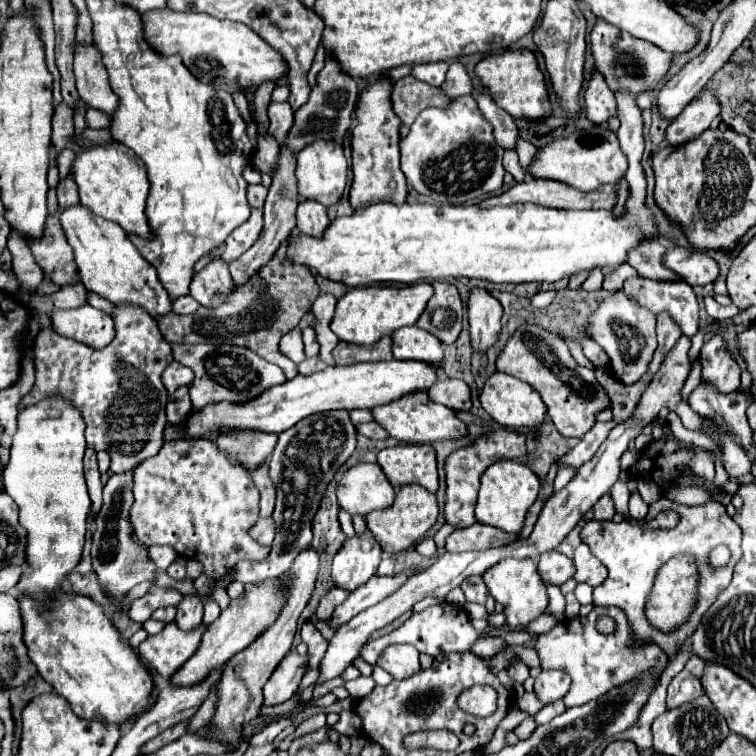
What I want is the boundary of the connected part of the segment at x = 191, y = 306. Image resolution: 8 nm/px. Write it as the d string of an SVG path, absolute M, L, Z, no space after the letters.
M181 297L181 299L175 299L173 301L173 311L179 313L179 315L185 315L185 313L193 313L195 309L199 307L199 303L193 299L193 297Z

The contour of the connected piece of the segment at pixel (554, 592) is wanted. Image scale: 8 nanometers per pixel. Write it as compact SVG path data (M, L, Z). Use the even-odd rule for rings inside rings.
M547 585L547 595L549 595L549 603L547 603L547 609L545 613L557 617L557 619L563 619L563 611L565 611L565 597L561 595L559 587L555 585Z

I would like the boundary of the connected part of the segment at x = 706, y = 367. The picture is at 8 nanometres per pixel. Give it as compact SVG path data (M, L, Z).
M715 333L705 345L701 347L701 365L703 365L703 379L713 379L721 391L733 391L739 385L739 363L733 359L733 353L727 349L723 337Z

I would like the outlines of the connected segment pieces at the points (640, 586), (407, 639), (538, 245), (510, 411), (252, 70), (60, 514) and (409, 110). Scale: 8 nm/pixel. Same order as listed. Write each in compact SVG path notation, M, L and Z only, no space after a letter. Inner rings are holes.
M661 497L659 501L649 505L647 515L655 517L659 511L665 509L673 509L681 515L681 521L675 529L651 529L645 527L645 521L637 521L637 519L625 519L621 523L587 521L585 527L581 529L581 541L609 569L609 577L599 587L593 589L593 605L619 607L627 615L631 635L637 643L645 643L645 641L653 643L655 639L657 645L665 651L665 655L673 657L677 649L683 647L683 641L689 635L693 635L693 631L699 627L701 617L713 605L717 595L731 583L733 567L741 559L741 529L727 515L725 507L715 501L687 507ZM717 545L727 545L731 551L731 559L723 567L713 567L709 563L709 551ZM677 551L693 551L693 555L697 555L697 563L701 563L701 599L697 603L697 611L693 611L693 619L689 619L689 623L681 627L681 631L677 631L673 639L665 639L665 635L657 635L657 631L649 631L649 627L645 627L645 619L641 619L641 607L645 607L645 599L649 595L649 587L653 585L653 575L657 573L657 567L661 567L661 563L665 563L669 555L677 555Z
M441 603L441 605L433 605L425 611L413 613L399 629L391 631L385 637L379 639L369 639L365 643L365 647L361 649L361 657L365 657L365 661L369 665L377 663L377 657L381 655L381 651L387 645L393 643L411 643L417 647L419 653L427 653L431 657L437 657L439 653L453 653L453 651L471 651L471 645L479 639L479 633L473 629L473 625L469 623L469 617L465 613L463 607L451 605L451 603Z
M619 89L615 91L615 99L617 99L617 117L621 119L621 127L617 131L619 135L619 141L621 141L621 149L625 151L627 159L629 159L629 169L625 173L627 181L629 181L629 199L627 199L627 211L621 219L613 219L611 211L553 211L553 209L547 209L547 207L537 207L537 205L531 205L531 203L515 203L515 205L509 205L509 207L491 207L491 209L479 209L479 207L453 207L453 205L429 205L429 203L403 203L403 205L393 205L393 203L377 203L377 205L371 205L371 207L365 207L363 211L355 211L353 215L349 217L337 217L335 221L329 223L329 227L325 229L325 233L321 237L311 237L311 235L305 235L301 233L299 229L295 229L291 233L291 239L287 243L287 259L291 263L297 263L297 265L305 265L309 267L311 271L315 271L317 275L325 277L325 279L331 279L331 281L339 281L347 287L367 287L371 283L403 283L403 285L413 285L413 283L419 283L419 281L439 281L439 279L455 279L455 277L475 277L475 279L487 279L487 281L493 281L493 283L529 283L529 281L559 281L563 277L571 277L575 273L581 273L585 269L593 269L593 267L617 267L621 263L627 261L627 251L633 249L643 237L649 237L649 235L657 235L657 227L655 227L655 221L653 221L653 213L645 207L645 175L643 175L643 167L641 167L641 155L643 155L643 135L641 135L641 129L643 129L643 119L641 119L641 111L637 107L637 101L635 101L635 95L627 89Z
M495 371L485 379L485 385L481 391L481 405L499 425L511 427L511 429L523 429L523 431L529 427L539 427L547 413L545 403L529 383L513 375L505 375L501 371Z
M167 7L157 9L157 11L147 11L141 15L143 19L143 37L149 43L149 47L153 47L153 51L161 53L161 55L179 55L185 63L185 67L203 83L211 83L213 87L225 87L231 93L237 89L247 89L249 85L261 85L263 81L277 81L285 71L287 71L287 63L281 57L281 53L277 53L273 47L269 47L253 29L245 27L243 23L235 23L229 19L217 19L213 15L207 13L179 13L179 11L171 11Z
M51 395L35 405L27 405L17 415L17 433L11 443L11 457L3 471L5 491L19 505L21 525L27 529L27 565L33 569L23 575L21 583L17 583L17 591L29 591L35 599L49 603L51 599L45 595L45 589L59 589L65 575L81 561L81 551L85 543L87 515L91 509L91 499L85 485L83 475L83 455L85 455L85 421L81 419L79 409L61 395Z
M407 75L393 83L391 103L395 115L403 121L403 125L411 125L423 109L447 109L451 105L451 99L439 87L431 87L413 75Z

